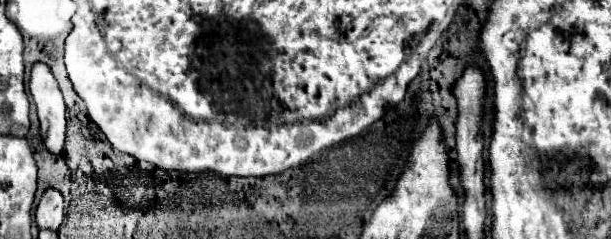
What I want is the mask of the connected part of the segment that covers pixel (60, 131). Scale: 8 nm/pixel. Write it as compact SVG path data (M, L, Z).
M35 64L29 80L29 92L37 106L43 144L49 154L59 156L65 144L65 102L47 64Z

